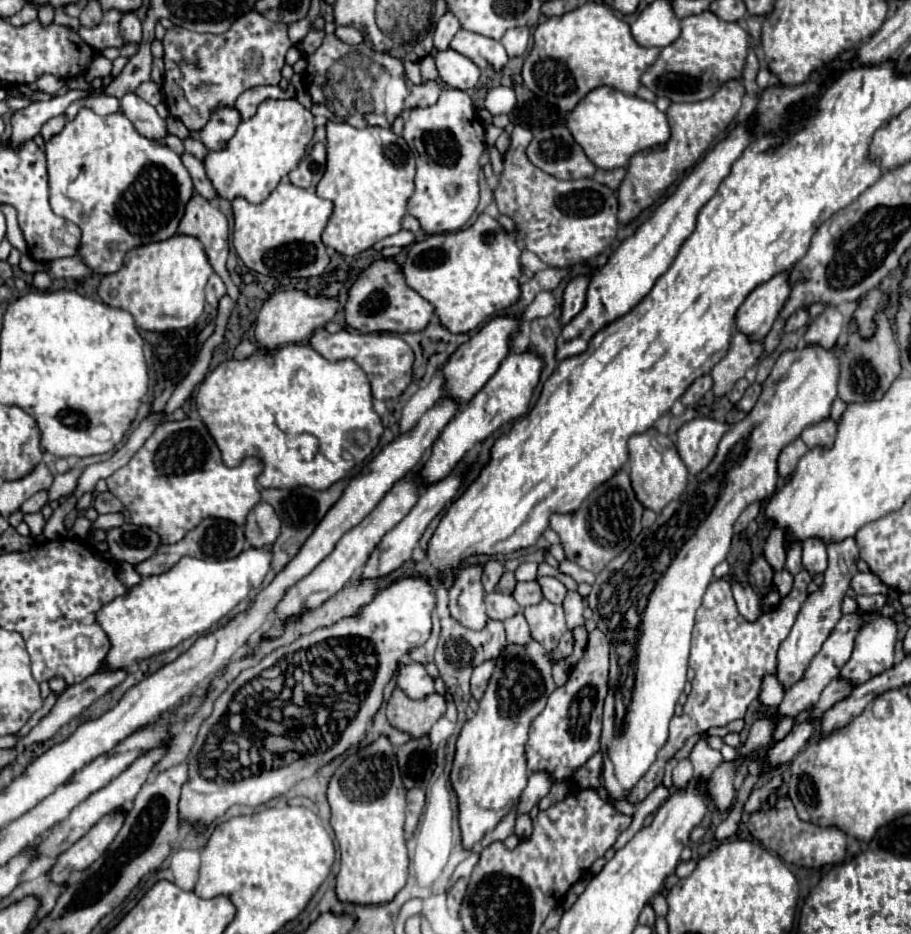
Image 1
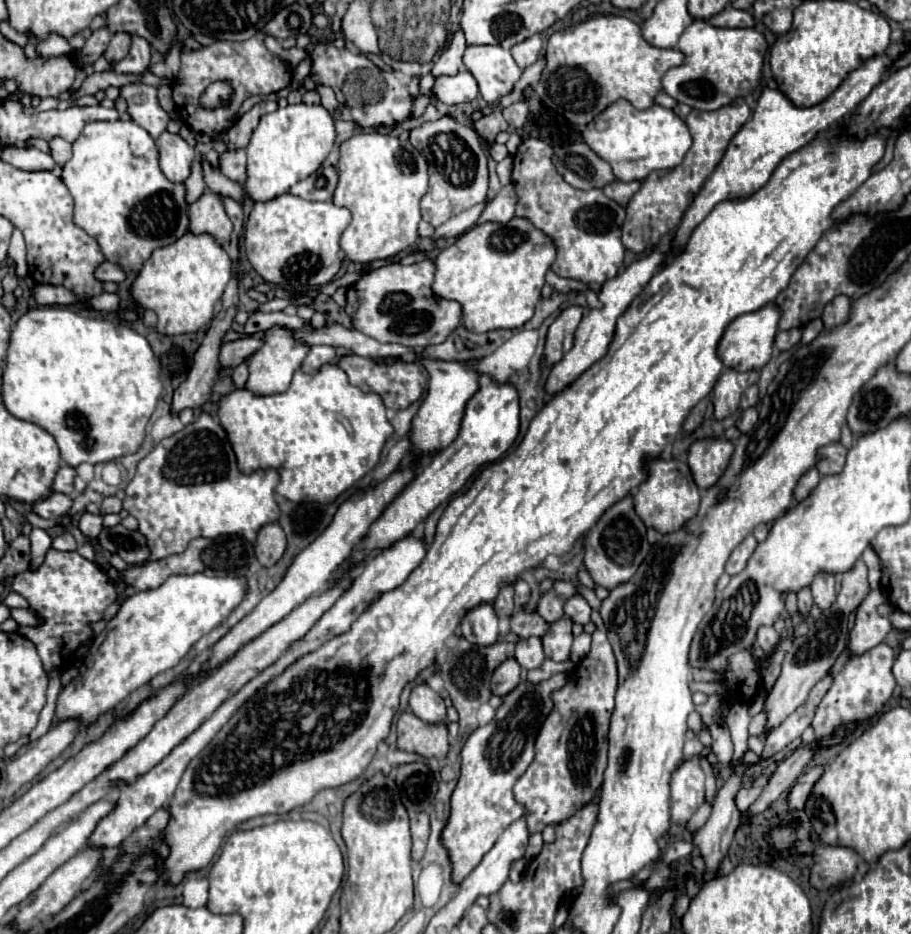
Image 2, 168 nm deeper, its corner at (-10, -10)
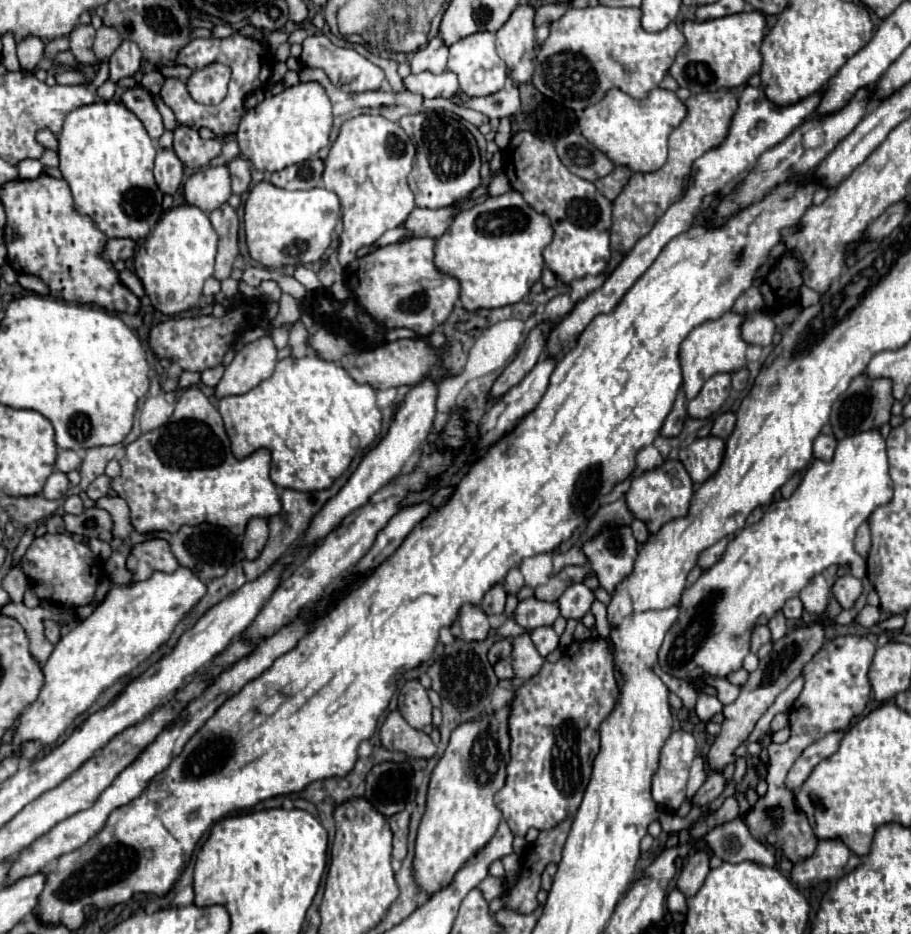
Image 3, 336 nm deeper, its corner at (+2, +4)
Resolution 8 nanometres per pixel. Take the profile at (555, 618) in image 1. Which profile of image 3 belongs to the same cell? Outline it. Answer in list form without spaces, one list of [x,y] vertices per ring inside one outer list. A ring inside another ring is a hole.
[[[537,627],[537,629],[533,629],[531,639],[533,639],[533,643],[535,643],[541,657],[547,657],[559,645],[559,635],[555,633],[553,627]]]

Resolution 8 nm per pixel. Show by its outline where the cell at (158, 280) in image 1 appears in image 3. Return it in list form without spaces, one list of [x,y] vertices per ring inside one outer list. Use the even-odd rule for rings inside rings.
[[[181,205],[163,215],[155,229],[141,243],[135,253],[135,275],[145,287],[151,305],[165,313],[175,315],[199,303],[203,283],[213,275],[217,253],[217,233],[211,227],[209,215],[197,207]]]

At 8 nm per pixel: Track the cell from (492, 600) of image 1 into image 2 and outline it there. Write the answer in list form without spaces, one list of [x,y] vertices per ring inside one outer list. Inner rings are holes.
[[[519,611],[511,617],[511,631],[517,633],[519,637],[527,639],[527,637],[543,637],[549,631],[549,623],[537,615],[537,613],[525,613]]]

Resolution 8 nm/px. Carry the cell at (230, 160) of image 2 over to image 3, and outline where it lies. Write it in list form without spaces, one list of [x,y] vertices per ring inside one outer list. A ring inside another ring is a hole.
[[[235,157],[227,163],[227,169],[231,173],[231,187],[233,193],[241,195],[249,189],[249,181],[251,181],[251,165],[249,161],[245,161],[243,157]]]

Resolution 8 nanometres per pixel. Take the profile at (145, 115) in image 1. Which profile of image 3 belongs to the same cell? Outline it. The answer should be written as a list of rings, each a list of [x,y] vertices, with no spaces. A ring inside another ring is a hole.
[[[173,147],[157,149],[155,157],[155,181],[163,193],[175,193],[181,187],[183,161],[177,157]]]

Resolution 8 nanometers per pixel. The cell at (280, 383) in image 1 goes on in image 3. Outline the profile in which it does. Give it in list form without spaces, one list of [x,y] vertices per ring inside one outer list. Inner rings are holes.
[[[305,355],[301,359],[281,359],[275,373],[243,395],[229,395],[219,399],[219,413],[231,441],[231,451],[237,459],[251,455],[257,449],[269,449],[273,457],[271,481],[277,487],[295,491],[319,491],[333,485],[337,477],[349,467],[351,459],[367,449],[381,431],[381,411],[375,403],[371,385],[355,383],[343,367],[335,361],[325,361],[319,355]]]

